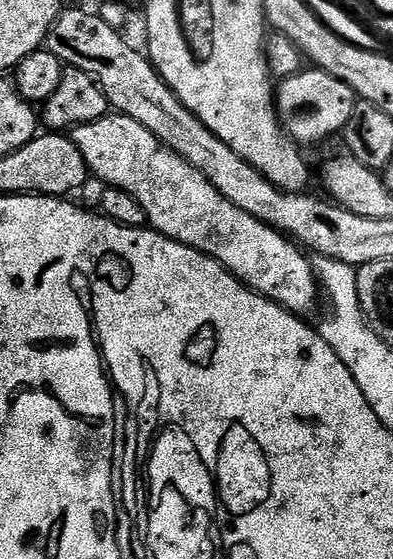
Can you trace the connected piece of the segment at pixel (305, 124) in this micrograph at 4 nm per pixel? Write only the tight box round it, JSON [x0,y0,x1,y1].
[275,68,357,144]

